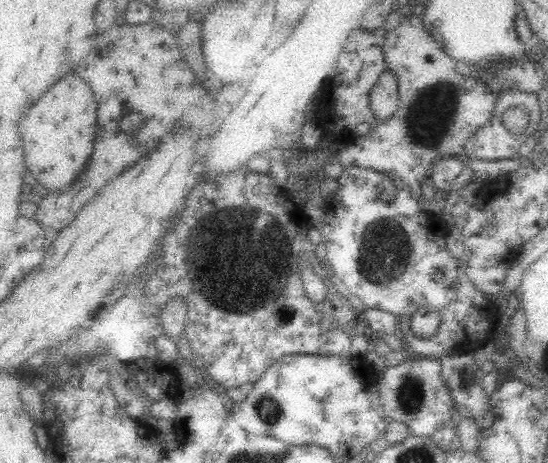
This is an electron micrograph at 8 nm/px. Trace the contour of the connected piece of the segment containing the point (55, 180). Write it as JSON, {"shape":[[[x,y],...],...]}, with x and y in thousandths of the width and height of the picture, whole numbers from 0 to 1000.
{"shape":[[[139,158],[119,160],[108,175],[78,201],[64,227],[49,235],[42,261],[38,305],[46,326],[44,356],[64,378],[60,393],[75,397],[86,413],[113,413],[126,404],[137,382],[144,382],[155,361],[162,330],[170,326],[170,287],[173,287],[173,240],[177,222],[162,184]]]}

